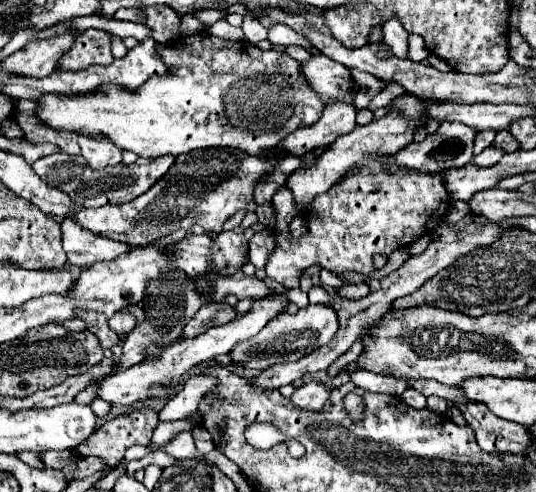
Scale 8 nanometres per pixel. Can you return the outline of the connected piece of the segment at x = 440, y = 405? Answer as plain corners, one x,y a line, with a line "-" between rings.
437,396
427,397
427,408
439,415
445,414
448,410
447,401

